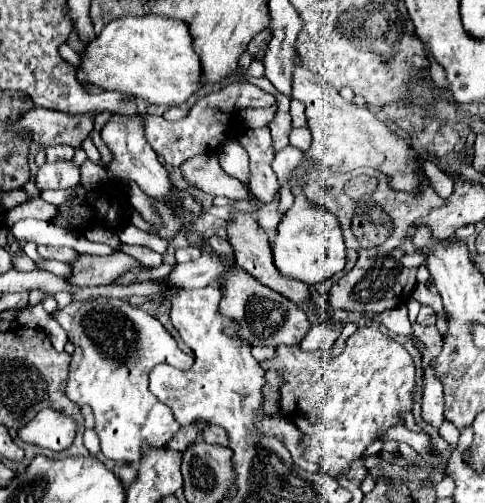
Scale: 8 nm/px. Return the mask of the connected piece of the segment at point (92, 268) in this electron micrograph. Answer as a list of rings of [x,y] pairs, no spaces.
[[[114,252],[110,256],[80,254],[70,264],[70,276],[66,282],[72,282],[72,286],[104,286],[112,284],[126,270],[136,266],[140,264],[134,258],[120,252]]]

